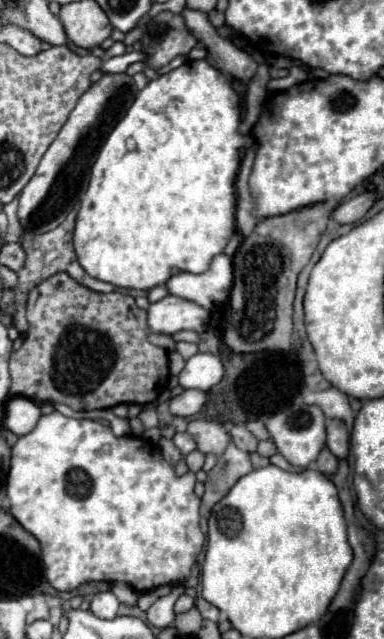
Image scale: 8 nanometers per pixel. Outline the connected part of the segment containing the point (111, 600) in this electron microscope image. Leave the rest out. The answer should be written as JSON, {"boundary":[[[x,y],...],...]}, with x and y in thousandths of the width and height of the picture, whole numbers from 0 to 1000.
{"boundary":[[[255,926],[240,936],[234,958],[250,961],[255,967],[302,967],[307,964],[307,948],[313,948],[313,942],[292,926]]]}

